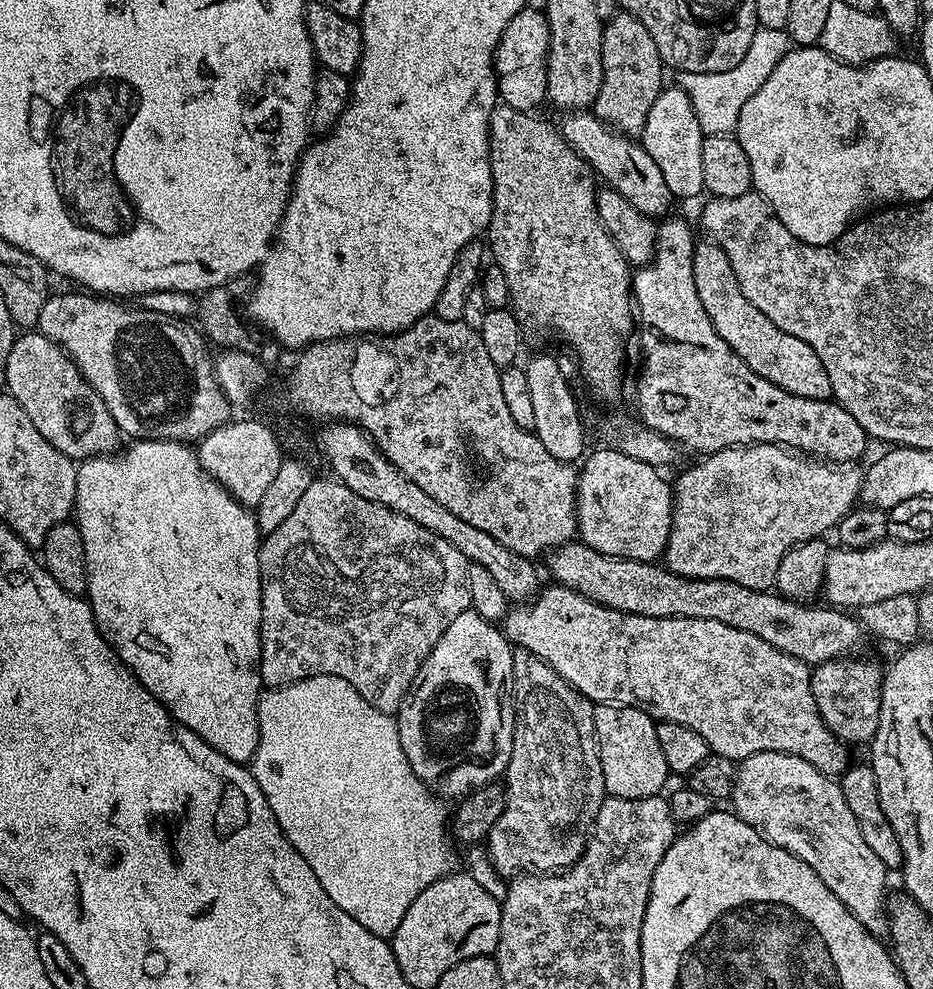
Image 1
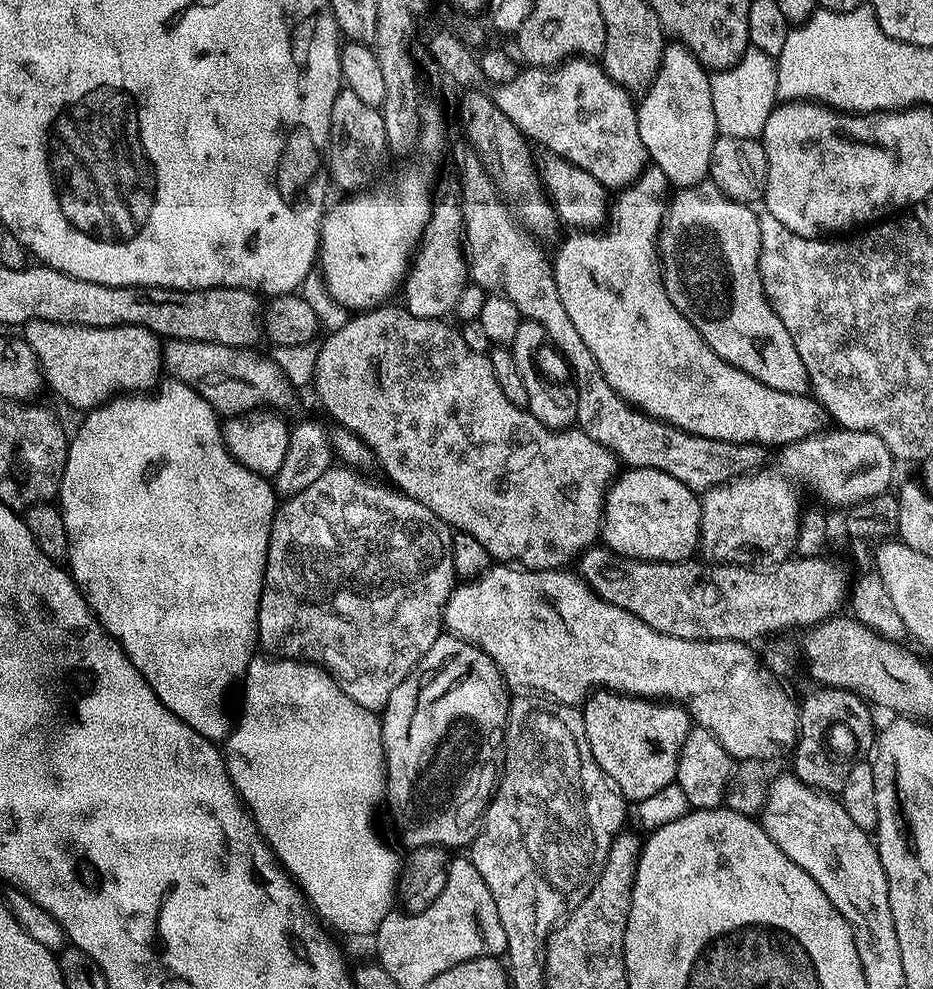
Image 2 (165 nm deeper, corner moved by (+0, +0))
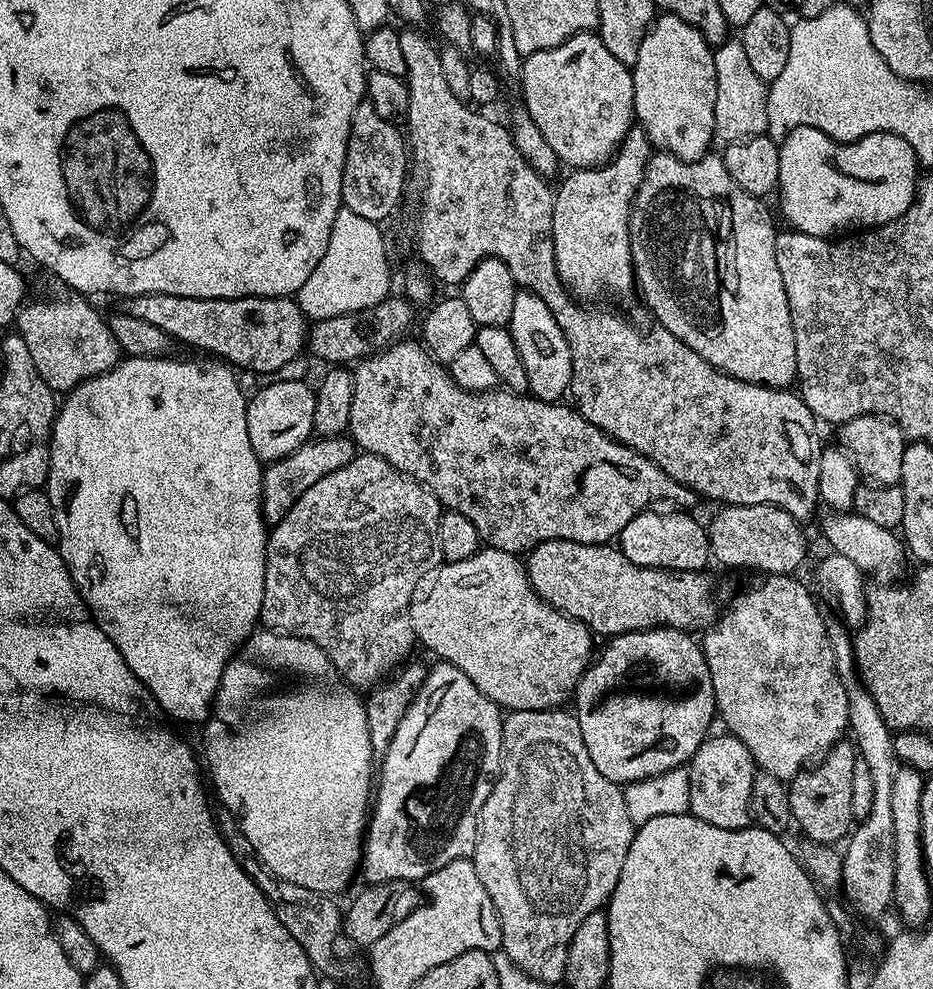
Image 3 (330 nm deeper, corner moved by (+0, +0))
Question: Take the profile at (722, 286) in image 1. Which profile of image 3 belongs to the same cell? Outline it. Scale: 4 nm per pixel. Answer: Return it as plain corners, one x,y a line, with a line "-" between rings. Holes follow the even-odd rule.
657,151
649,156
648,165
644,171
644,177
640,183
640,189
632,200
632,217
630,226
630,246
632,247
632,270
634,284
644,295
650,311
656,315
655,323
659,327
670,330
674,338
678,338
690,350
694,350
706,362
713,364
728,376
744,380
748,384
765,384
767,388
791,389
797,383
796,371
798,370
798,358
794,346
794,326
790,318
790,306
786,298
786,286
782,286
782,270
778,270
778,258
776,257
777,225
772,225
772,216
763,199
759,196
751,196
734,178
730,178
730,170
726,170
724,157
720,154
709,154
700,160
680,160
669,152

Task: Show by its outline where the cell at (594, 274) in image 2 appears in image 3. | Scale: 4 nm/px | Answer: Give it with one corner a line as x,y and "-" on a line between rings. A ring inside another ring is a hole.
633,126
620,143
620,148
611,160
599,168
577,168
569,171
568,177
555,189
554,218
552,219
552,241
554,242
554,262
560,280
569,292
581,302
596,302
604,288
616,296
628,296
634,292
634,273
632,270
632,247
630,246
630,218
632,200
644,177
649,156
653,155
654,146
648,141
644,129

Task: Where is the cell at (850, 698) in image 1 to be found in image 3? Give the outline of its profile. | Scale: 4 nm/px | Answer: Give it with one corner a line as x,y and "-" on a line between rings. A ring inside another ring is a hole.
841,739
829,752
825,752
819,760
787,781
790,810
795,827
801,828
808,835
807,839
813,844
839,845
851,833
854,827
850,797
854,791
854,766
858,759
855,743
851,739

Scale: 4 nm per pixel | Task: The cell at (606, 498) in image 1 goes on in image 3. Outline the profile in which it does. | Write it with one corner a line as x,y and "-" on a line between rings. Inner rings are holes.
645,510
635,516
630,522
626,522
626,526
620,531
618,537
618,547
622,554
626,554
626,558
630,558
630,562
634,562
638,566
646,566
647,568
666,568
669,572
702,572
705,571
710,564
712,555
712,547
708,544
708,530
702,523
699,524
694,517
688,516
687,511
671,510
672,512
656,512
660,510

